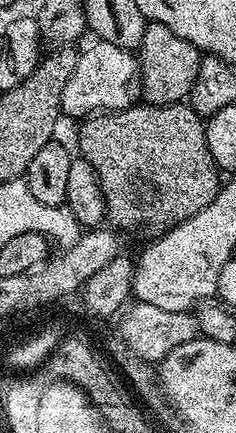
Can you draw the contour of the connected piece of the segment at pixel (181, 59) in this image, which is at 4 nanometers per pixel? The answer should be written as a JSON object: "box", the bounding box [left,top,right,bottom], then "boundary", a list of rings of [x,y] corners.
{"box":[138,23,202,104],"boundary":[[[145,23],[144,37],[138,49],[138,92],[146,104],[179,104],[192,95],[194,78],[202,53],[188,40],[178,38],[174,30],[161,24]]]}

